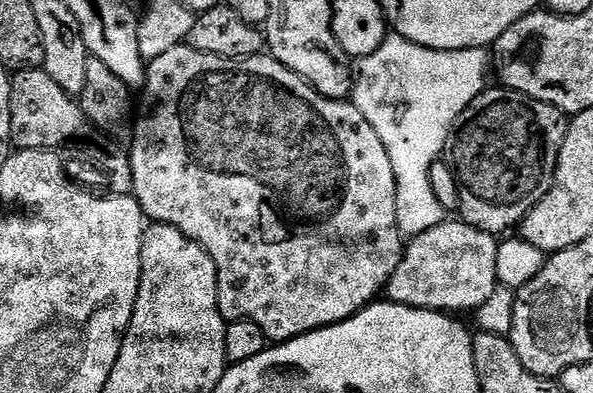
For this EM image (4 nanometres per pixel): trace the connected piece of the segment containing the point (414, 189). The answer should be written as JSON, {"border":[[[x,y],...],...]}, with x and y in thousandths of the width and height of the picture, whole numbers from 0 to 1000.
{"border":[[[658,87],[649,94],[649,112],[639,117],[632,137],[614,145],[607,163],[609,183],[605,173],[595,206],[592,254],[609,282],[612,300],[619,300],[626,321],[632,321],[632,341],[639,341],[646,372],[653,372],[653,402],[659,402],[659,433],[666,433],[669,466],[669,573],[678,595],[695,606],[708,590],[752,567],[754,542],[740,504],[734,504],[734,483],[727,483],[723,435],[735,407],[745,405],[757,341],[774,290],[781,290],[791,262],[818,232],[818,191],[826,191],[828,183],[828,142],[815,122],[789,122],[772,132],[727,127],[678,92]]]}

